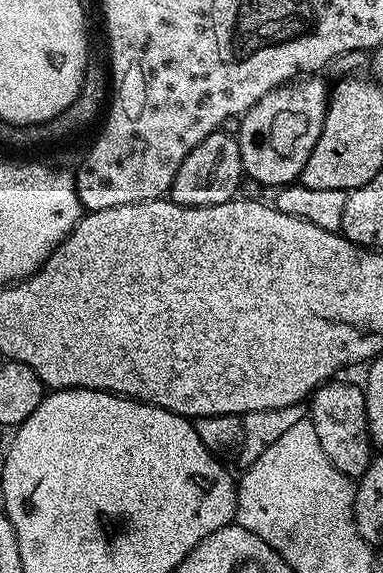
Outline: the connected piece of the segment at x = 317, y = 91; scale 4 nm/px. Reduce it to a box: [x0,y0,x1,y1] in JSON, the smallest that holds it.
[237,75,328,187]

